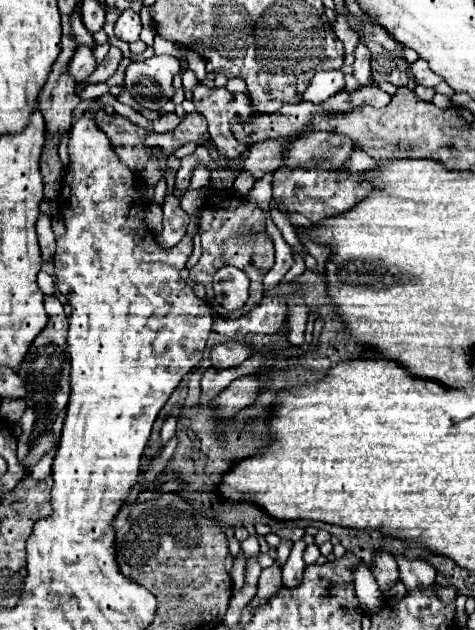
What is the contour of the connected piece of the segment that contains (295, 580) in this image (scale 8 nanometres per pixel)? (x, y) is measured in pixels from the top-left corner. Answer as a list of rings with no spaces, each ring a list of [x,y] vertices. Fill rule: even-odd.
[[[304,540],[294,542],[292,552],[290,552],[290,558],[282,566],[282,584],[286,588],[296,588],[302,582],[304,570],[306,570],[306,564],[304,564],[303,559],[304,548],[306,548],[306,542]]]

